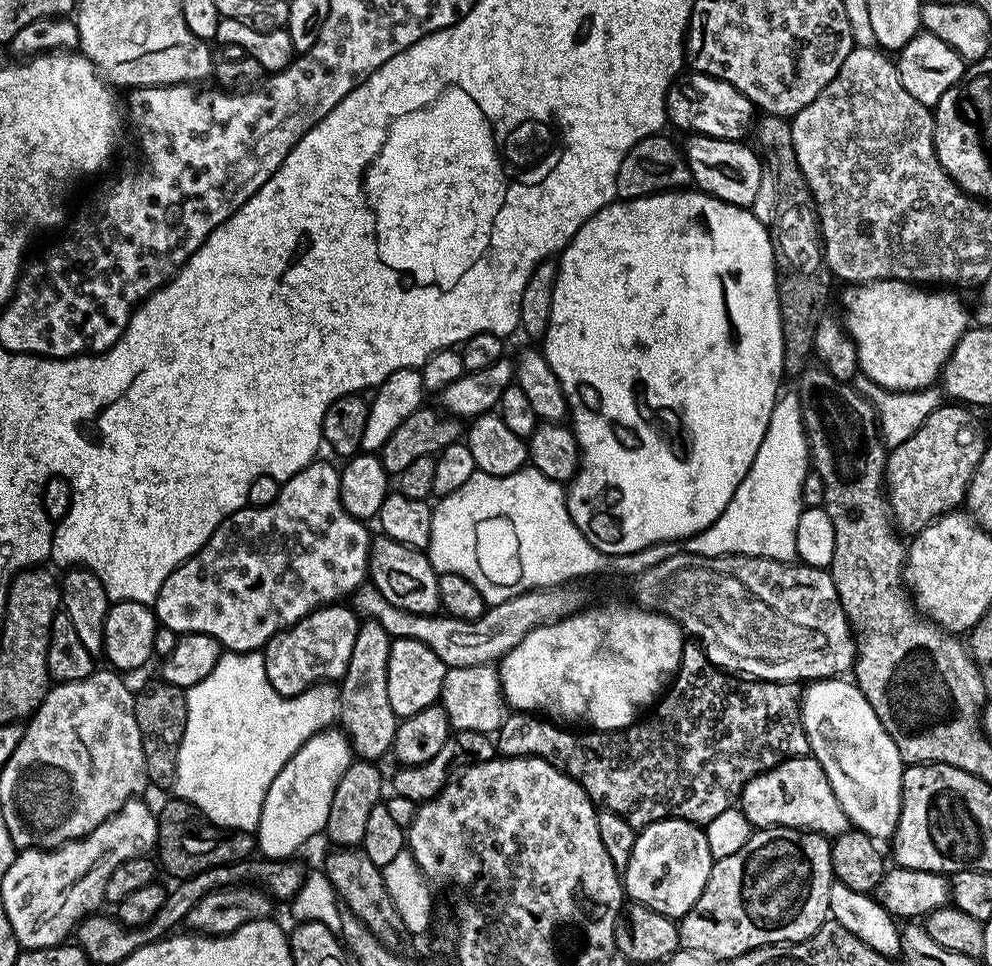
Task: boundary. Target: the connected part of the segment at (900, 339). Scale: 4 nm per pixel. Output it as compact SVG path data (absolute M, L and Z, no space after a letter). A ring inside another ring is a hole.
M871 280L868 284L853 284L845 287L845 289L842 323L847 328L854 346L858 350L858 362L863 376L878 382L878 386L888 388L892 392L918 392L922 388L933 387L941 379L944 367L954 350L954 346L962 338L962 334L968 331L970 327L970 312L964 309L963 302L956 296L939 296L938 293L932 292L936 290L925 290L923 287L906 280Z

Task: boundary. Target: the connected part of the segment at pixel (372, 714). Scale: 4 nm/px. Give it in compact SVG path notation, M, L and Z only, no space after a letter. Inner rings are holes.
M367 618L361 619L358 638L354 638L354 650L350 654L350 666L346 666L344 679L338 684L338 724L348 743L351 744L353 753L361 760L379 761L379 756L388 756L392 750L394 734L398 718L390 706L390 694L386 690L386 674L390 662L390 646L393 637L378 622Z

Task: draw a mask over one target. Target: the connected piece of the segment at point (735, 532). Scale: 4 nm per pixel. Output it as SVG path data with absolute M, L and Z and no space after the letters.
M785 391L779 397L770 414L770 426L766 426L766 438L762 438L762 446L758 446L758 454L754 454L754 462L742 478L734 498L722 510L718 522L714 522L697 536L691 536L683 541L683 551L689 556L764 556L768 560L792 562L797 559L796 531L800 521L802 505L802 482L810 471L810 457L808 454L808 435L804 429L804 419L800 409L799 391Z

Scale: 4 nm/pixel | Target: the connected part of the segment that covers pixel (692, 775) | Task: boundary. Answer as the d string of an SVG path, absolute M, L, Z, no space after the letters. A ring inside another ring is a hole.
M685 643L684 653L680 659L680 670L676 673L670 687L661 695L655 705L652 717L641 719L639 722L631 724L628 728L622 728L619 732L598 732L595 730L569 730L564 726L557 726L549 722L545 717L531 712L509 711L500 724L500 729L494 734L496 751L500 756L537 756L550 766L566 773L574 782L586 790L586 794L592 799L593 804L601 809L618 814L630 822L634 829L647 828L648 825L659 820L690 820L693 822L707 822L710 818L718 818L722 810L733 807L740 799L740 792L758 774L768 772L775 764L781 764L784 760L789 760L795 756L809 755L808 739L804 733L804 727L800 721L800 697L802 688L796 682L781 682L778 680L757 680L755 678L741 678L736 674L729 674L721 670L715 664L708 661L708 653L699 643Z

